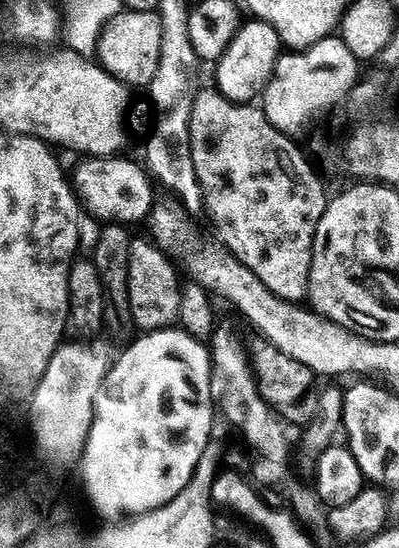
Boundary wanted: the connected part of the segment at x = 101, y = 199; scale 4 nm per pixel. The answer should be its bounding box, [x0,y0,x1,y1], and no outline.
[73,156,153,223]

